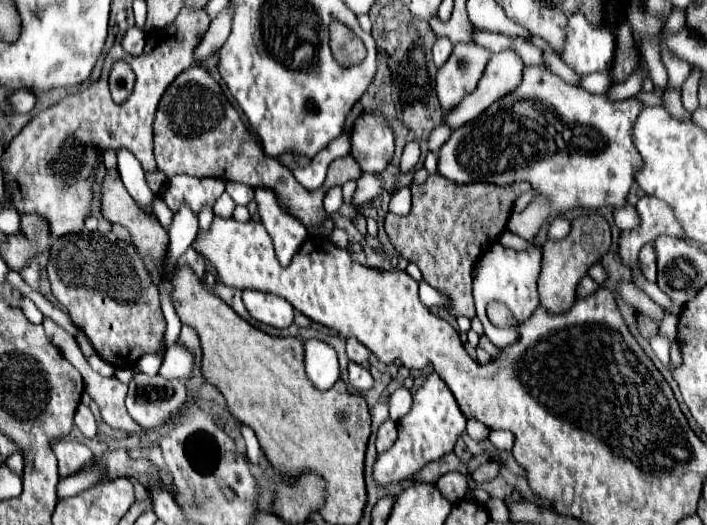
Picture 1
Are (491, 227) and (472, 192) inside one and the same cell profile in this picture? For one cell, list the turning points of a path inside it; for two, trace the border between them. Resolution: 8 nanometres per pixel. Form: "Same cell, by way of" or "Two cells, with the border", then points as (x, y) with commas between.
Same cell, by way of (475, 211)

